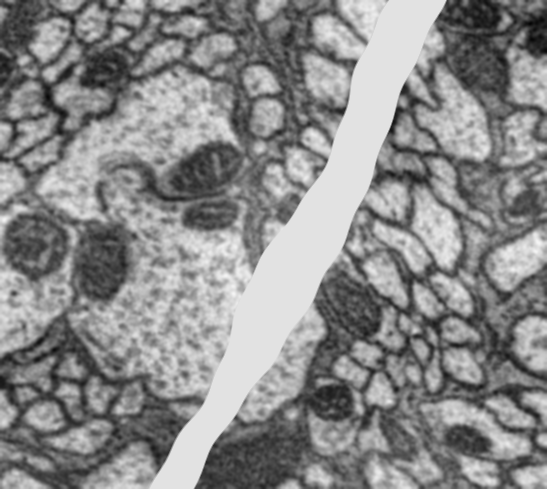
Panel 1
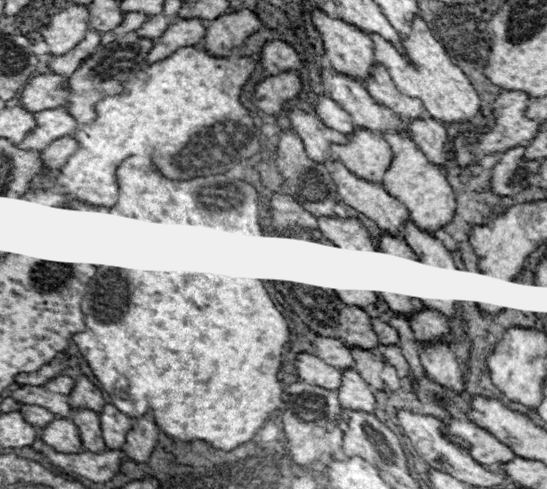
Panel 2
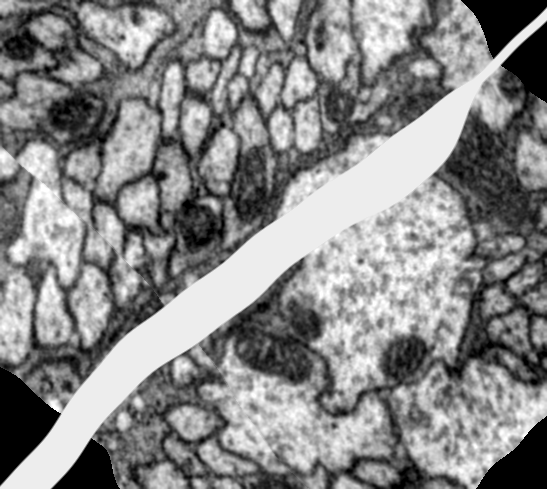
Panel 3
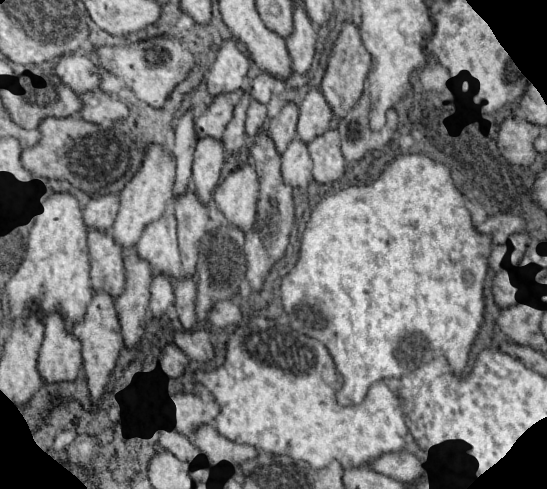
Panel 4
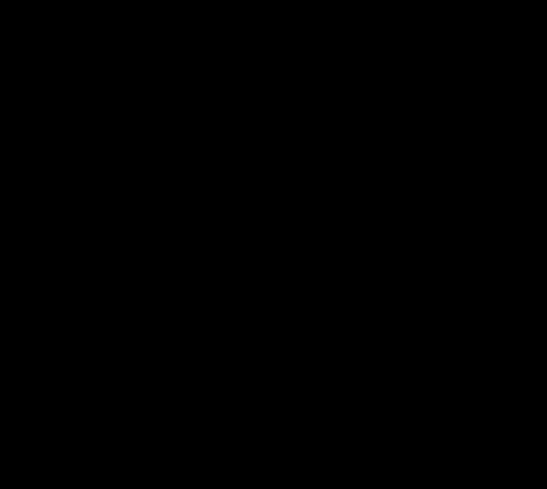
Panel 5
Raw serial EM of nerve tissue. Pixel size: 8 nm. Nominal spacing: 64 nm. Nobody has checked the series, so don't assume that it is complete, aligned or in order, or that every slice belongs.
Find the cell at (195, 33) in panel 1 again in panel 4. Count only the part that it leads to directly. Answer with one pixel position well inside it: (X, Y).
(173, 441)

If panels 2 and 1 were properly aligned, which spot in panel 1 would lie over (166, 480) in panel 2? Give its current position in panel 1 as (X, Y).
(150, 445)

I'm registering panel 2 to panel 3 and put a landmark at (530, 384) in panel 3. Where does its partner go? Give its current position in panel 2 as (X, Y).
(5, 376)

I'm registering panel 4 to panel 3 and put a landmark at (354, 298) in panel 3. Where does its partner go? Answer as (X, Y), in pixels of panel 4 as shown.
(352, 287)

